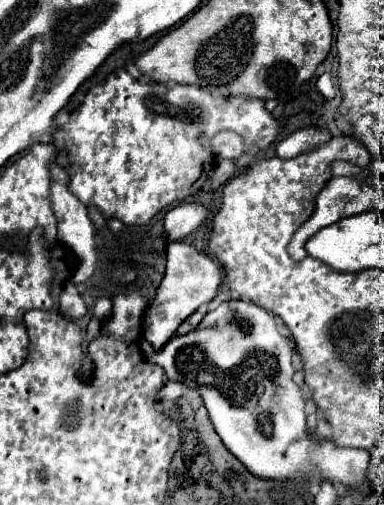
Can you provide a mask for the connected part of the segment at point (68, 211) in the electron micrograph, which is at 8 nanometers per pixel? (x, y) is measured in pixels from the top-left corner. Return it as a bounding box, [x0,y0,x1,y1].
[50,163,96,283]

